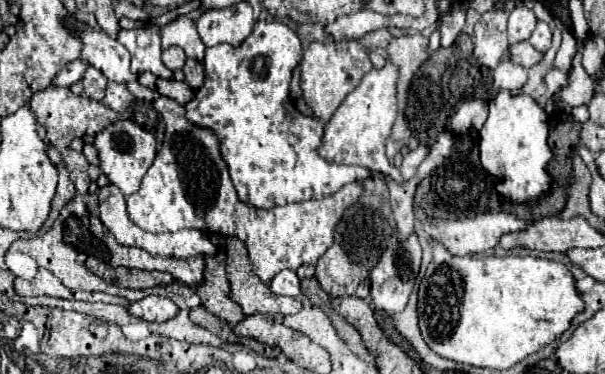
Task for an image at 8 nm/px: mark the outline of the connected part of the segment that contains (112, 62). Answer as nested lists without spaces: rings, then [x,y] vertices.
[[[68,16],[64,20],[64,26],[82,40],[82,44],[84,44],[82,60],[86,60],[90,66],[102,70],[108,80],[126,84],[126,82],[138,78],[136,74],[130,72],[128,50],[116,38],[108,36],[102,30],[92,30],[90,26],[76,20],[74,16]]]

